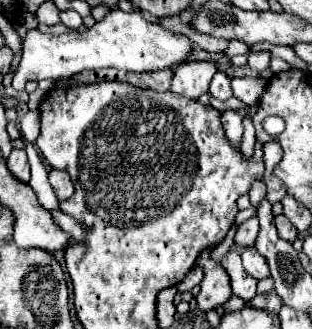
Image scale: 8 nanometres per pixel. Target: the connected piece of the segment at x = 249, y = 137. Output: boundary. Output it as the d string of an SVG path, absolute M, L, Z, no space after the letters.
M249 116L243 118L243 126L245 126L245 134L243 134L243 146L241 146L241 150L243 150L243 156L247 160L251 160L253 148L255 148L255 128L253 128Z

